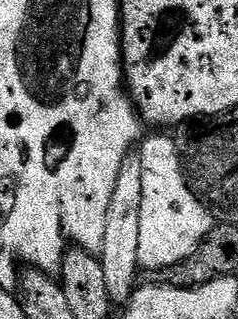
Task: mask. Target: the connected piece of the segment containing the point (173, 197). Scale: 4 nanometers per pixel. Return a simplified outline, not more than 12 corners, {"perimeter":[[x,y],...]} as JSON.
{"perimeter":[[167,133],[142,140],[139,266],[185,261],[213,216]]}

